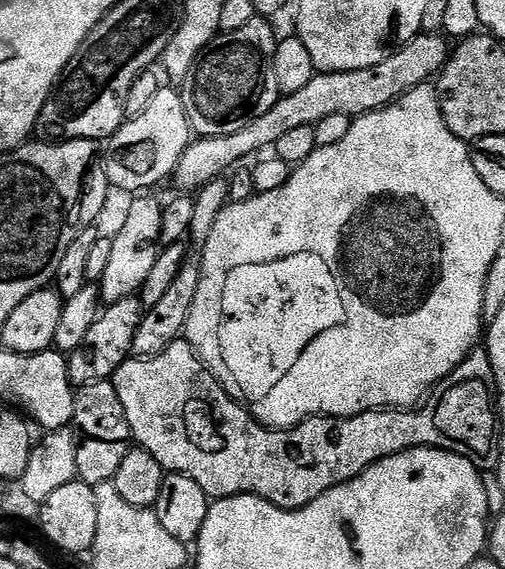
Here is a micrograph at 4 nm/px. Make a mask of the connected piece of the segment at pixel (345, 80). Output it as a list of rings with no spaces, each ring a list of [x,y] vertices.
[[[420,34],[377,62],[377,66],[369,66],[365,70],[319,72],[313,82],[309,82],[309,86],[304,86],[302,90],[297,90],[297,94],[280,95],[273,110],[269,110],[269,114],[264,114],[262,118],[249,122],[245,130],[237,130],[237,134],[192,139],[173,173],[173,181],[175,180],[179,190],[194,194],[209,182],[226,177],[232,169],[239,166],[234,164],[241,163],[246,156],[251,156],[262,148],[274,149],[277,138],[283,137],[288,130],[297,126],[314,128],[317,122],[321,122],[321,118],[330,118],[333,114],[345,114],[354,118],[388,108],[409,90],[420,88],[422,84],[438,77],[447,64],[449,44],[447,48],[446,42],[448,43],[439,34]]]

